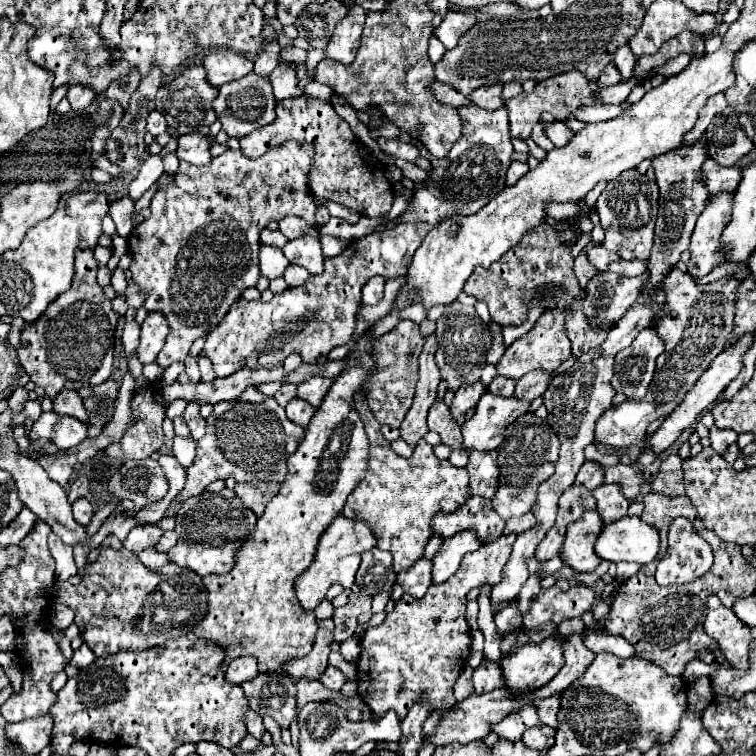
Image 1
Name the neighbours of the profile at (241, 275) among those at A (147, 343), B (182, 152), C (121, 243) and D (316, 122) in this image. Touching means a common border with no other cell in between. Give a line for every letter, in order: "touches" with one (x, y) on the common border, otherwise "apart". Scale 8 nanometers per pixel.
A: touches (168, 331)
B: touches (196, 164)
C: touches (127, 245)
D: touches (281, 144)

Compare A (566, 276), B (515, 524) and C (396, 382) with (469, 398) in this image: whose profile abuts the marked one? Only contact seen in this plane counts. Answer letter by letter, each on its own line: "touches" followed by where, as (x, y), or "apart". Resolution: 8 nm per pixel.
A: apart
B: apart
C: apart

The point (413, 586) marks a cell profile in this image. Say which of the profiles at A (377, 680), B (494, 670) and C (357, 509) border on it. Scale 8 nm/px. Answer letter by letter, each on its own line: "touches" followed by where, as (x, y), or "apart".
A: touches (418, 597)
B: apart
C: touches (410, 566)

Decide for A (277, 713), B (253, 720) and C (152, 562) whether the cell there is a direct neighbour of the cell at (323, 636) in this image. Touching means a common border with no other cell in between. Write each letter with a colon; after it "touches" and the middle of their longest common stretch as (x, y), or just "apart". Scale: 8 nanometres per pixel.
A: touches (289, 674)
B: apart
C: apart

